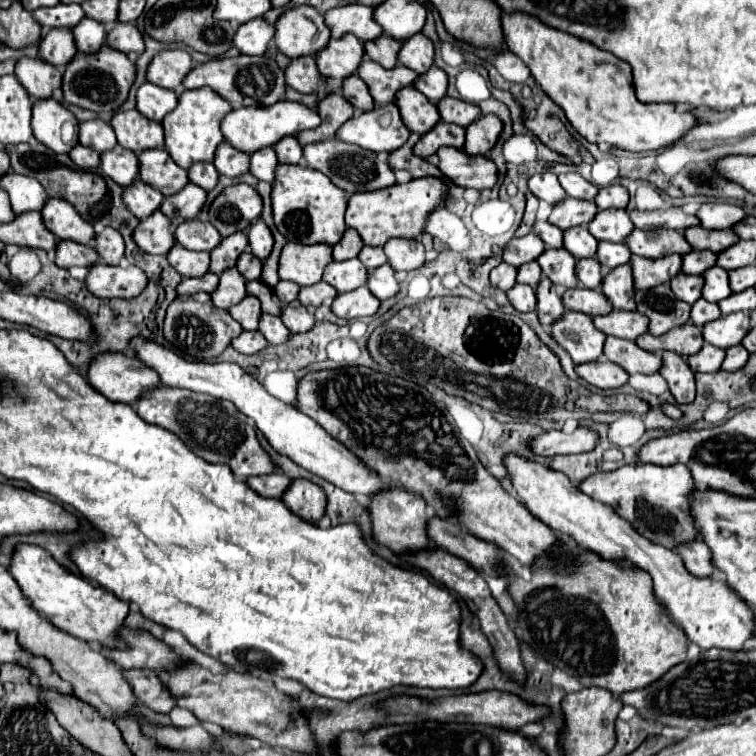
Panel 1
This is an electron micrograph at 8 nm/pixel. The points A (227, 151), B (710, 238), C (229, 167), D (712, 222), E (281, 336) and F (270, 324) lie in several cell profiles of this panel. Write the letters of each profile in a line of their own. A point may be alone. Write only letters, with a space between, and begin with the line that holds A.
A C
B
D
E F

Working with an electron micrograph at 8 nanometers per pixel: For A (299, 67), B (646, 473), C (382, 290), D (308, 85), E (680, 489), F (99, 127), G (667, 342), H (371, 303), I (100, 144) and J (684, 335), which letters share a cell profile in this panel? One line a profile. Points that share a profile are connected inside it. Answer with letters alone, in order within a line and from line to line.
A D
B E
C
F I
G J
H

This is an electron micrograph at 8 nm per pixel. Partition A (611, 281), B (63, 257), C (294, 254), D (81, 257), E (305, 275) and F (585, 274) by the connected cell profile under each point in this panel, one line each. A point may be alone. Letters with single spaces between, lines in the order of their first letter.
A
B D
C E
F

